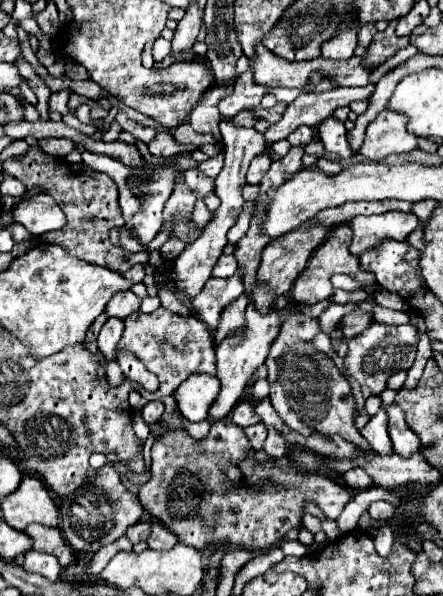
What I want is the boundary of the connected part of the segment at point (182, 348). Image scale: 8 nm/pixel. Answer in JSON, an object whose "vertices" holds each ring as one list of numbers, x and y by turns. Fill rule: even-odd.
{"vertices":[[157,308,151,314,135,312,125,318,125,332,115,348,115,354,119,352,133,352,139,360,143,360,145,368,159,378,159,388,155,392,145,390,141,385,135,389,149,402,161,399,164,396,171,396,175,392,179,382,183,382,189,374,205,372,215,374,215,346,213,336,209,328,197,320,197,316,183,318,179,314,173,314,165,308],[161,382,161,385,160,385],[169,392,169,394,165,394]]}

